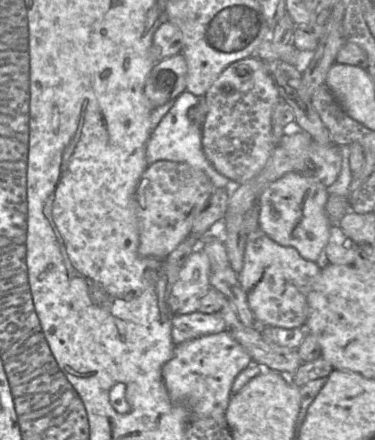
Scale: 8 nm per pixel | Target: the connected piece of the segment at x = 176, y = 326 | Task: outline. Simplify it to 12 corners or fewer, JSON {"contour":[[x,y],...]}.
{"contour":[[220,312],[174,315],[175,345],[223,331]]}

